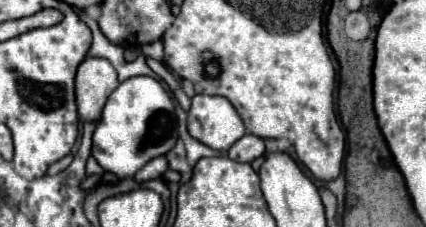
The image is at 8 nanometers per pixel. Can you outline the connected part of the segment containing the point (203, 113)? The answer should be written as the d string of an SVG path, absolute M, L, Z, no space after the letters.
M194 95L188 111L188 133L216 151L228 151L246 135L246 127L228 99L220 95Z

